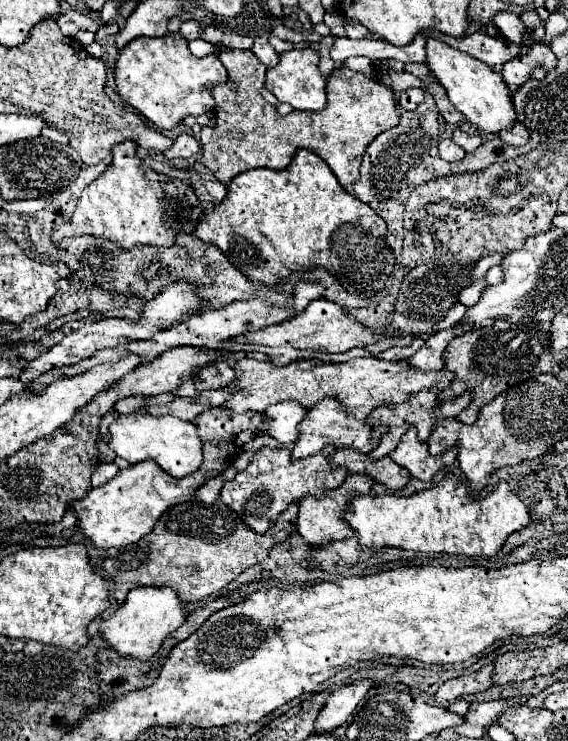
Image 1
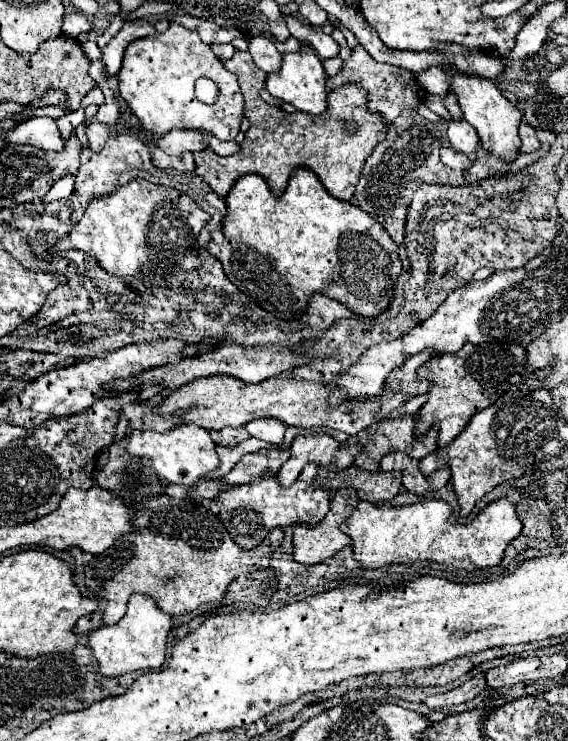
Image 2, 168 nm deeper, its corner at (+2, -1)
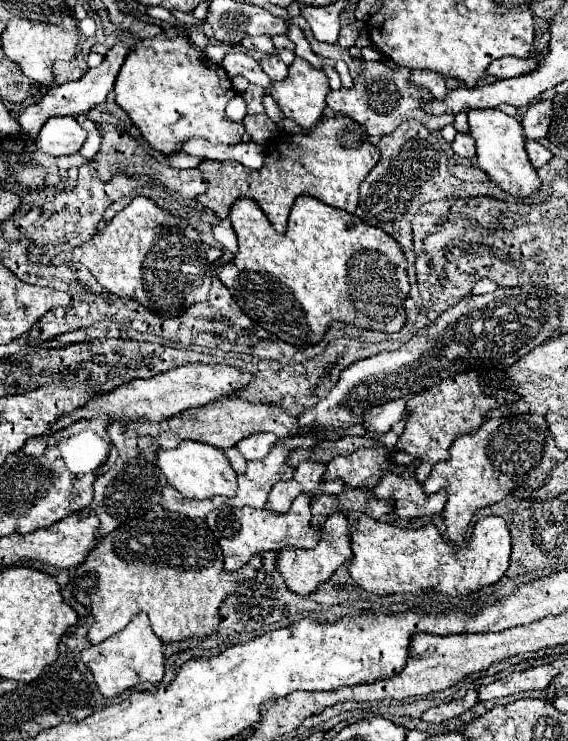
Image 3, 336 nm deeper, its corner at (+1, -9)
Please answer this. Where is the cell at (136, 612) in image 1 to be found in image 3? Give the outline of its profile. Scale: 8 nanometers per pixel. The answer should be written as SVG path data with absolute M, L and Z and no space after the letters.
M144 614L132 618L132 622L118 634L106 638L82 650L82 662L92 670L98 690L106 698L116 698L118 694L134 688L140 682L160 682L164 678L164 644L152 632L150 620Z

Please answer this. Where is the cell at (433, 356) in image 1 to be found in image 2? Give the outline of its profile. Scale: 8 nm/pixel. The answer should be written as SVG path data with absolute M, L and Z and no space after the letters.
M421 352L419 356L411 356L403 366L395 368L389 378L387 378L387 386L405 394L427 394L431 388L431 380L419 380L417 370L429 360L427 352Z

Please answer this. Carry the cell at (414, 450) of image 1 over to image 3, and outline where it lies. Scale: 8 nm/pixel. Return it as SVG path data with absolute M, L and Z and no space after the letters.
M386 474L372 492L380 500L394 500L394 512L402 520L414 520L422 516L426 494L422 492L422 484L418 484L416 478Z

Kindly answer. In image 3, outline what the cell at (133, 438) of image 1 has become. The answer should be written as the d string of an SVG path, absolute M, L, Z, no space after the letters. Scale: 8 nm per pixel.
M184 440L174 450L158 450L158 466L166 476L168 484L174 486L184 498L206 500L212 496L236 496L236 472L222 450L208 444Z

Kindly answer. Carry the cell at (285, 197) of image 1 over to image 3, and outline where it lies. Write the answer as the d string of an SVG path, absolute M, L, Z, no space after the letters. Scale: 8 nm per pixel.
M312 196L296 198L286 234L278 234L260 206L250 198L240 198L234 202L230 210L230 222L238 236L240 250L230 264L216 270L216 276L230 290L244 314L256 320L256 324L276 338L292 346L314 346L322 340L332 322L346 322L350 326L388 334L400 332L404 326L404 300L410 292L406 278L406 258L400 244L384 230L368 226L354 214L322 204Z

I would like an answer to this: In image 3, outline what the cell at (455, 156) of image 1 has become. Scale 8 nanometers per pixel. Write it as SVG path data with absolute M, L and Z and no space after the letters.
M454 166L454 172L452 172L456 178L460 180L470 180L470 182L484 182L488 180L488 176L480 170L480 168L472 168L472 166Z

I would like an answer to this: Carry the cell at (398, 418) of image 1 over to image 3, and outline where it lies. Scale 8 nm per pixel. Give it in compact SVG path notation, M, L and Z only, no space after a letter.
M360 448L350 456L336 456L326 466L324 480L342 480L352 488L366 488L372 490L380 476L386 474L392 464L388 462L388 448Z

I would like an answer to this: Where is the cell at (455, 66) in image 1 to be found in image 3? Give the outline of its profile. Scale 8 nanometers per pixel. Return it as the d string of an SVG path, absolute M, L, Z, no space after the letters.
M470 110L468 120L470 134L476 140L478 166L490 176L490 180L496 182L504 192L512 194L514 198L530 198L534 192L538 192L542 182L524 150L524 134L520 120L500 110Z

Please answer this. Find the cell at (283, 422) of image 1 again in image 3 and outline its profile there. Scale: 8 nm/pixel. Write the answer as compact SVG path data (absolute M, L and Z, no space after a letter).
M252 434L236 444L236 448L242 452L246 460L262 460L268 456L272 444L276 442L276 436L272 434Z

